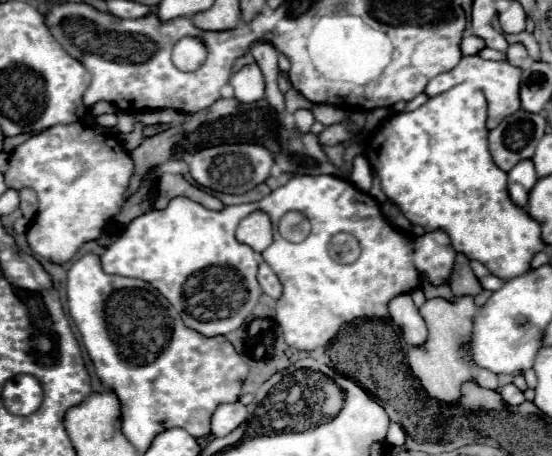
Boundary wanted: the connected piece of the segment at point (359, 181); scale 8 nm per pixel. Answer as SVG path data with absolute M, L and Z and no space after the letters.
M359 154L353 162L353 172L351 172L351 182L363 190L363 192L369 192L371 190L371 180L373 180L373 174L371 174L371 166L367 162L367 158L363 154Z

